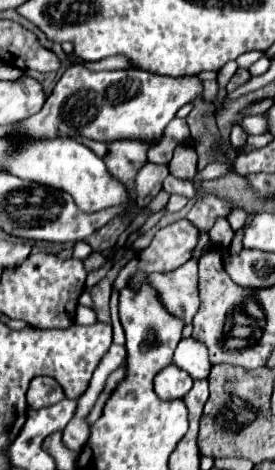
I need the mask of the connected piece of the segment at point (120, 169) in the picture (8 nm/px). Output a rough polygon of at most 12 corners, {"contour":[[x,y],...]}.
{"contour":[[120,140],[104,158],[110,174],[134,194],[136,172],[146,162],[150,144]]}

